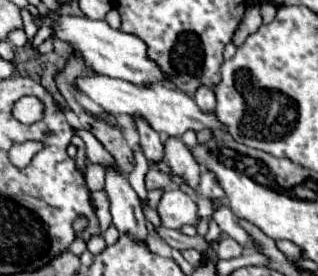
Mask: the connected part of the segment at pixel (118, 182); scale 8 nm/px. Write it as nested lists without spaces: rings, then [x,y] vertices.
[[[108,168],[106,192],[110,196],[112,222],[118,228],[118,232],[132,234],[132,238],[136,238],[136,242],[146,244],[146,240],[148,240],[146,218],[144,218],[142,208],[140,208],[140,198],[128,182],[128,176],[118,174],[118,172]]]

